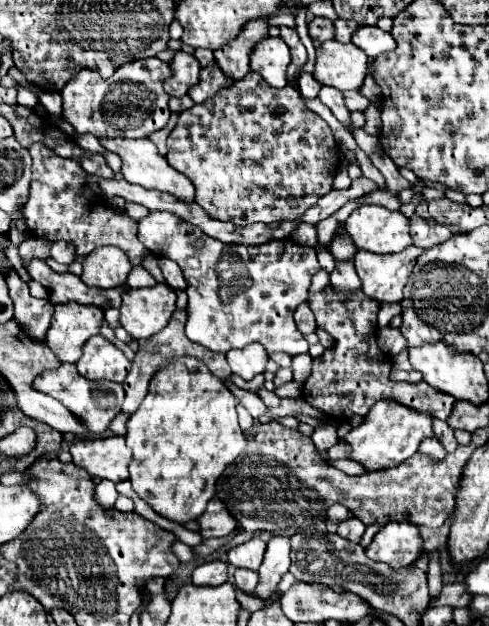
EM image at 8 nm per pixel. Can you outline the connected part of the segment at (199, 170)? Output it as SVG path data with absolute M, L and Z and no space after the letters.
M253 71L231 87L221 89L209 101L183 111L177 127L167 139L167 147L169 165L191 179L195 187L195 203L199 203L209 217L231 221L241 227L249 223L269 225L279 219L293 221L295 217L301 217L331 191L331 183L341 163L341 151L329 125L301 101L297 89L291 85L273 89Z

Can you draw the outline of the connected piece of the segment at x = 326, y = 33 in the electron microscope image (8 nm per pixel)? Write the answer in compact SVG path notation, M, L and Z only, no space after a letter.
M315 17L315 19L309 23L309 35L311 35L311 39L317 39L317 41L333 39L333 37L335 37L333 21L329 21L329 19L321 19L321 17Z

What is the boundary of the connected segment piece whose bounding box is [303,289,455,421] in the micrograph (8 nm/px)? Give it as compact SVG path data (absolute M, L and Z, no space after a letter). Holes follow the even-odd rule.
M321 289L317 293L309 293L309 307L315 313L317 325L335 339L333 347L325 349L323 355L313 359L313 371L303 385L303 397L309 405L337 421L349 421L353 415L365 417L379 399L397 401L405 407L417 409L419 413L429 413L431 417L437 417L441 421L449 417L455 399L447 393L433 391L425 381L395 383L389 379L391 359L381 353L375 339L377 313L381 307L377 301L365 297L361 289L357 293L345 295L337 293L337 289L331 289L329 293ZM377 371L381 371L381 375Z

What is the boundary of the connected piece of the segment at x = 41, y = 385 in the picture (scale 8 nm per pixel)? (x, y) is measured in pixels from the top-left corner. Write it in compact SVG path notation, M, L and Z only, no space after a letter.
M61 363L57 369L51 369L47 373L41 373L35 381L33 381L33 387L41 393L47 393L51 395L53 399L61 401L77 419L81 419L87 427L89 433L93 435L101 435L111 419L121 411L121 401L123 401L123 387L121 385L113 385L113 389L109 391L101 391L101 385L95 383L95 381L87 381L85 377L81 377L77 373L77 367L71 365L71 363Z

